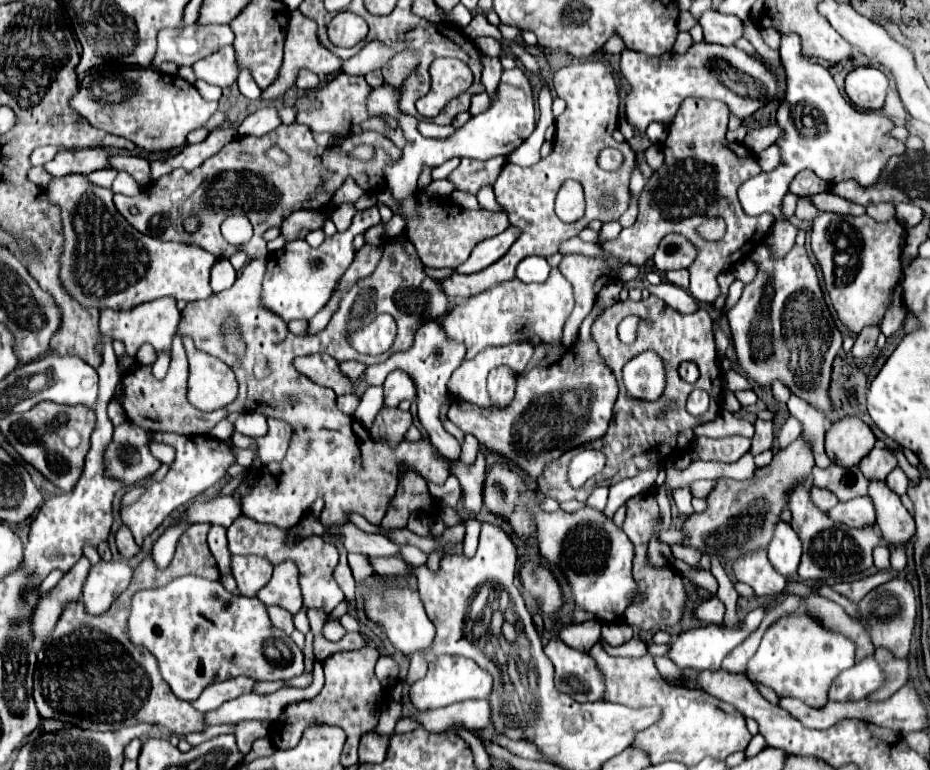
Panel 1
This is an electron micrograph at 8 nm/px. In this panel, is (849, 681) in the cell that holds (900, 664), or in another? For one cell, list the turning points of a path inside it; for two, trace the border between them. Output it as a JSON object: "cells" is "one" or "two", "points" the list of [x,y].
{"cells":"two","points":[[869,698],[869,695],[878,691],[885,684],[883,668],[874,655]]}

